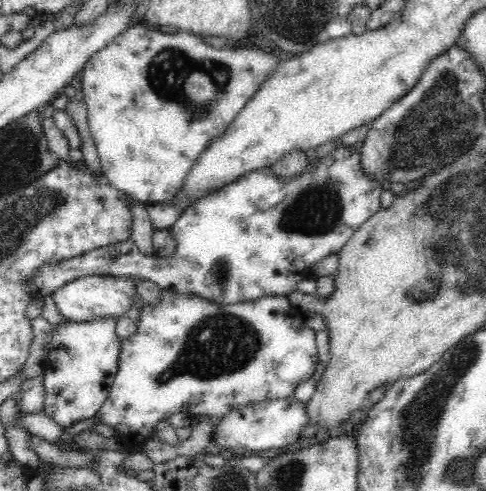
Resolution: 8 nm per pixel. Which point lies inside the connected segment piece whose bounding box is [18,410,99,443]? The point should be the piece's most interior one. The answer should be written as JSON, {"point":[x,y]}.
{"point":[38,424]}

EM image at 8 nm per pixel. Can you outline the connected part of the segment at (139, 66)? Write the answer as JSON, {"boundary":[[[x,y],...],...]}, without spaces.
{"boundary":[[[133,23],[124,32],[114,36],[104,48],[94,52],[83,66],[76,83],[82,91],[82,100],[87,108],[87,125],[90,128],[94,144],[100,156],[100,165],[103,177],[119,192],[125,194],[128,199],[142,205],[154,205],[172,201],[182,192],[184,180],[188,172],[192,171],[194,164],[198,164],[198,158],[210,148],[210,144],[217,139],[234,122],[236,115],[246,106],[246,103],[258,92],[261,84],[269,79],[274,69],[279,66],[281,60],[272,54],[264,54],[262,50],[214,50],[204,44],[202,37],[186,34],[180,30],[177,33],[163,33],[154,31],[145,23]]]}

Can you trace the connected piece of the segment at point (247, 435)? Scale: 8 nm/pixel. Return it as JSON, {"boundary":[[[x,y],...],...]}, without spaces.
{"boundary":[[[293,394],[282,398],[266,398],[262,402],[250,402],[244,408],[234,408],[220,418],[210,436],[210,443],[226,450],[243,448],[255,453],[284,448],[298,440],[301,429],[307,426],[308,417],[304,410],[304,403]]]}

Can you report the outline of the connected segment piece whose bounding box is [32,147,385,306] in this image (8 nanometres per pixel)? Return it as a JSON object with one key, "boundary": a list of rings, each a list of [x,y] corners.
{"boundary":[[[352,147],[350,148],[338,148],[334,150],[332,154],[329,154],[316,164],[316,170],[304,171],[304,174],[300,178],[296,178],[294,182],[290,184],[283,184],[279,182],[275,175],[271,171],[271,168],[262,168],[260,170],[247,172],[241,178],[238,178],[235,182],[225,185],[222,189],[218,189],[216,192],[209,193],[206,197],[196,200],[188,210],[185,210],[183,214],[176,220],[176,224],[170,228],[172,236],[175,240],[174,254],[172,256],[166,256],[166,258],[149,257],[140,252],[140,249],[130,240],[124,242],[116,242],[109,244],[108,246],[94,249],[93,251],[85,252],[80,256],[63,260],[55,265],[44,265],[36,274],[33,280],[34,286],[32,286],[32,293],[34,296],[42,297],[49,294],[53,294],[58,291],[58,288],[63,288],[66,284],[69,284],[71,280],[76,280],[80,276],[131,276],[132,278],[142,279],[152,282],[158,288],[164,292],[174,292],[181,296],[187,296],[187,298],[202,298],[212,304],[229,305],[245,303],[246,301],[256,301],[266,296],[282,296],[287,297],[292,292],[298,291],[298,284],[300,279],[307,274],[307,271],[313,264],[316,264],[319,260],[326,258],[332,254],[339,253],[342,247],[350,240],[350,237],[354,232],[358,232],[362,228],[362,224],[366,224],[370,218],[376,215],[376,212],[380,212],[380,196],[385,187],[371,182],[365,178],[361,168],[361,152],[356,152]]]}

